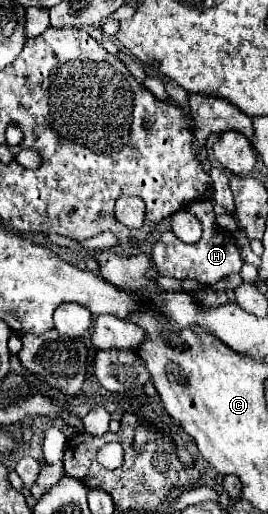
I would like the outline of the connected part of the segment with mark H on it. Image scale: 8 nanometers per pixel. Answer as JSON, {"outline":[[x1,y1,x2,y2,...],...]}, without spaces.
{"outline":[[204,199,204,201,198,201,198,209,204,209,204,215,212,215,212,221,206,221,204,223,212,223,212,229,206,227,202,239,194,245,186,245,182,243,176,235,172,235,172,231,166,231,162,233,162,237,156,241,154,249,152,249,152,265,154,269,164,275,164,277,176,277,176,279,194,279,202,285,216,285,218,281,222,281,224,277,228,277,230,273,238,273,240,267,244,265,244,261,240,259,240,249,234,241,234,237,228,233,228,231,222,231,218,225,216,225,216,215,212,211,212,201,210,199]]}

